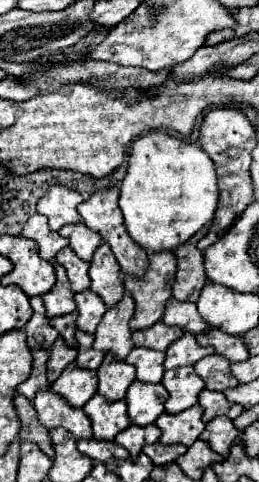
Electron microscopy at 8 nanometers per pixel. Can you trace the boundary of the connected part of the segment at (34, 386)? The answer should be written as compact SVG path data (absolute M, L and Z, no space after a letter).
M36 348L36 350L32 350L32 358L34 360L32 360L32 372L30 372L30 376L16 388L28 400L34 400L34 396L40 390L48 388L48 380L46 380L46 374L44 374L44 364L48 360L48 352Z

